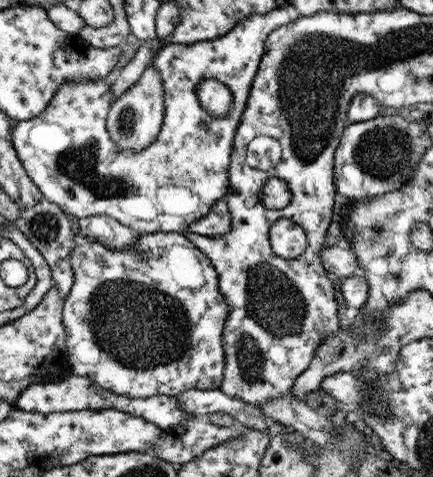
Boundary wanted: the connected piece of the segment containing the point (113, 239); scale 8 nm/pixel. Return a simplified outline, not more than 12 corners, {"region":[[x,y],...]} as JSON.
{"region":[[108,216],[78,220],[82,234],[110,249],[134,245],[136,231]]}

